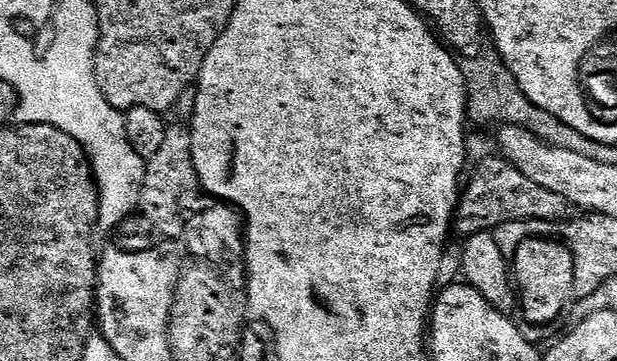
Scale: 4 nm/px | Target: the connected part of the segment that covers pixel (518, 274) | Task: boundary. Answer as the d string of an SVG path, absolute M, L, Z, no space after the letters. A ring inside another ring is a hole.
M528 237L513 251L511 265L512 279L519 293L519 314L522 314L527 323L537 326L549 324L555 321L562 311L566 311L573 290L573 271L576 270L572 252L566 246L550 237Z

